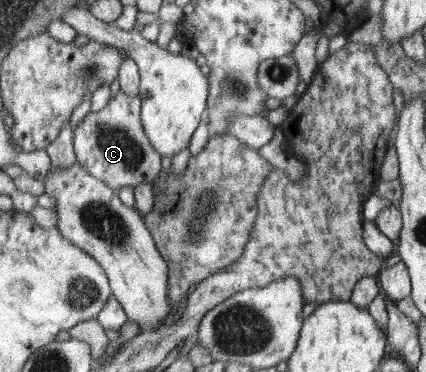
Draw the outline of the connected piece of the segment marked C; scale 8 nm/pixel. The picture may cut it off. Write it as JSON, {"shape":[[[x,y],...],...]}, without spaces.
{"shape":[[[119,91],[103,109],[89,112],[73,131],[74,153],[79,164],[112,189],[151,183],[161,170],[161,154],[155,152],[143,130],[142,104],[139,94],[127,96]]]}

